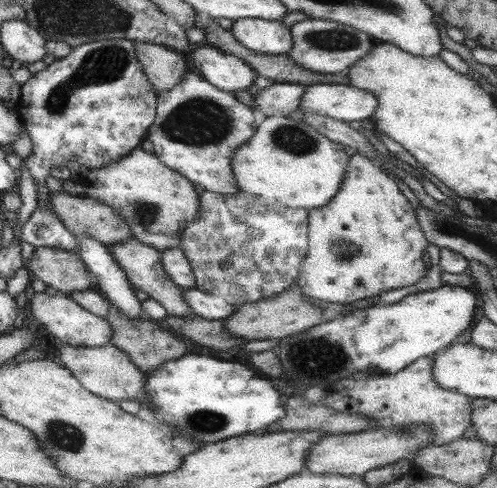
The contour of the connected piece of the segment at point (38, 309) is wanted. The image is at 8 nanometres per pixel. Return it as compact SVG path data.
M44 292L34 293L31 297L31 311L47 335L71 347L99 347L107 344L111 339L111 327L107 319L83 310L75 300L62 294L56 293L54 296L49 296Z

